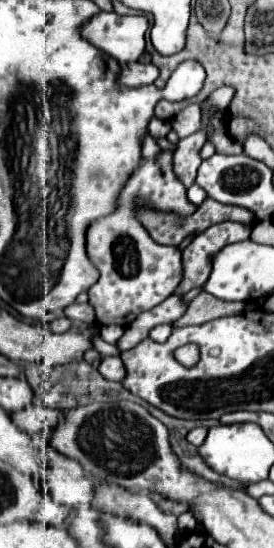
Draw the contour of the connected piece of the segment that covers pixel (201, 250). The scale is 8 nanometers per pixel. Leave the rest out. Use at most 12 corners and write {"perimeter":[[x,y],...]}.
{"perimeter":[[219,222],[183,250],[185,278],[175,294],[203,286],[209,262],[247,240],[251,224]]}

